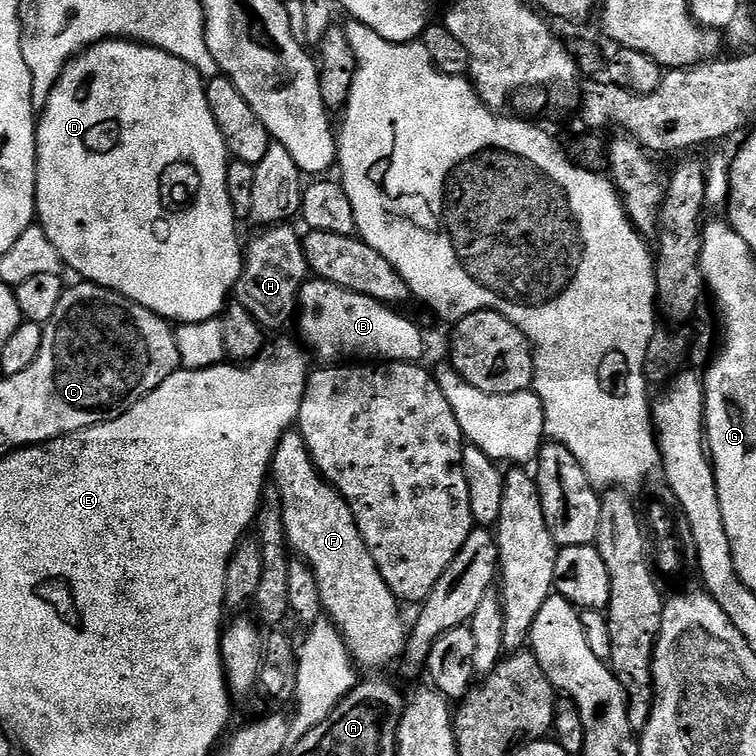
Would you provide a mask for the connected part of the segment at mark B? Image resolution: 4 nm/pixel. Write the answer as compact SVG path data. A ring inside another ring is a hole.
M319 278L309 279L300 287L298 324L307 349L317 352L324 362L420 362L424 356L424 336L412 320L399 316L395 307L379 304L366 294L346 290Z

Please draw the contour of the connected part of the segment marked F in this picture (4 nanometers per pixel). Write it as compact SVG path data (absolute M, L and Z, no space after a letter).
M289 430L280 437L276 453L272 455L270 476L282 494L282 518L289 549L311 566L318 582L318 590L322 594L324 612L344 636L348 643L348 652L361 669L386 667L406 650L406 624L404 628L400 621L401 605L390 586L386 586L374 558L370 558L370 550L354 522L354 514L348 501L321 476L306 446L304 435L299 430Z

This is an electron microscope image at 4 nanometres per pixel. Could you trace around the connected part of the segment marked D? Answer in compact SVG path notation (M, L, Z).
M102 40L91 44L62 70L48 99L43 101L36 126L36 215L39 227L46 230L54 250L62 254L65 265L77 272L89 284L110 288L177 325L215 320L225 311L238 278L244 273L242 240L236 237L238 221L226 194L226 170L230 153L210 114L210 102L205 77L190 62L161 48L138 44L134 40Z

